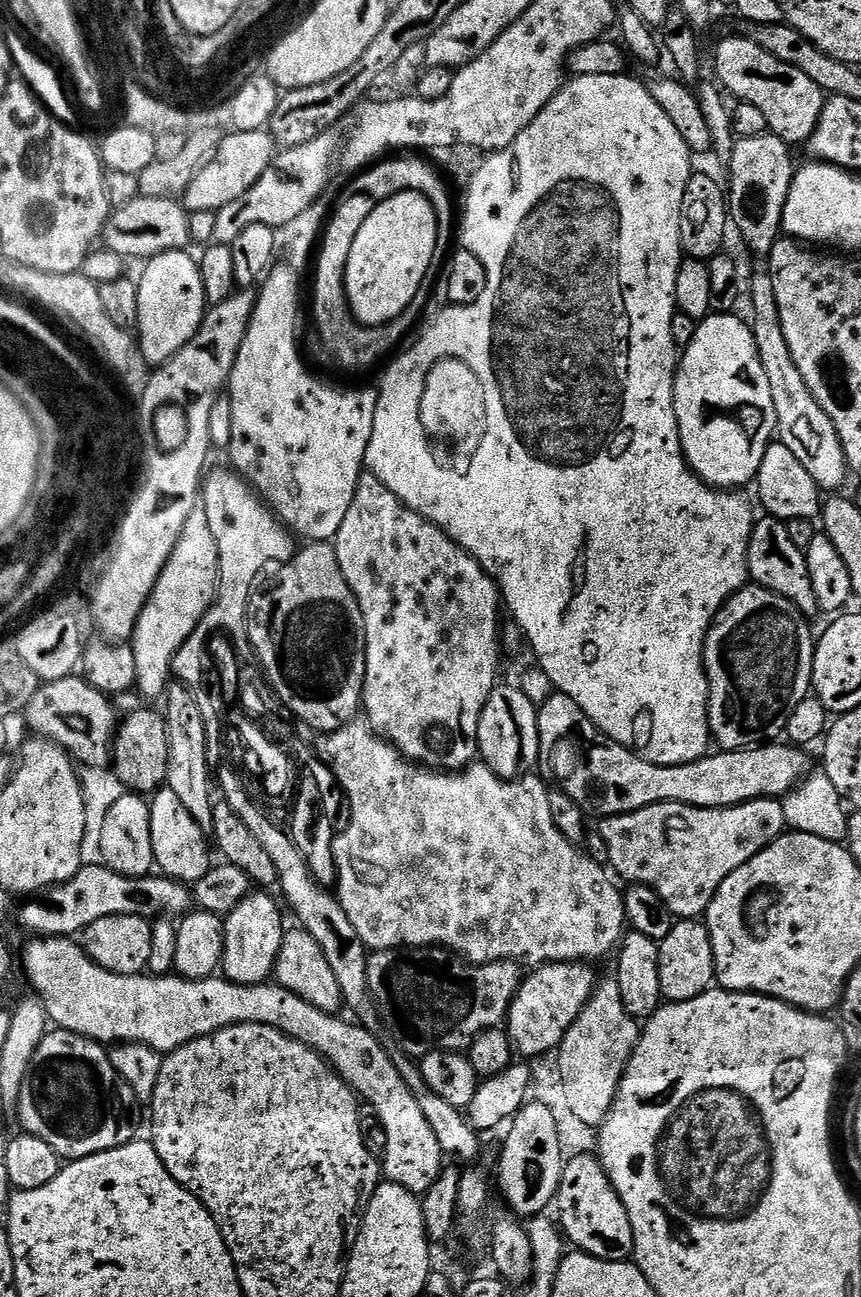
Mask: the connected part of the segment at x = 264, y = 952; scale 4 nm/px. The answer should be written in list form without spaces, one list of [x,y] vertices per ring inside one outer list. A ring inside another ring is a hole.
[[[256,890],[249,891],[247,898],[238,902],[234,911],[227,913],[224,920],[222,972],[235,984],[262,984],[275,973],[286,925],[276,905],[277,897],[273,896]]]

